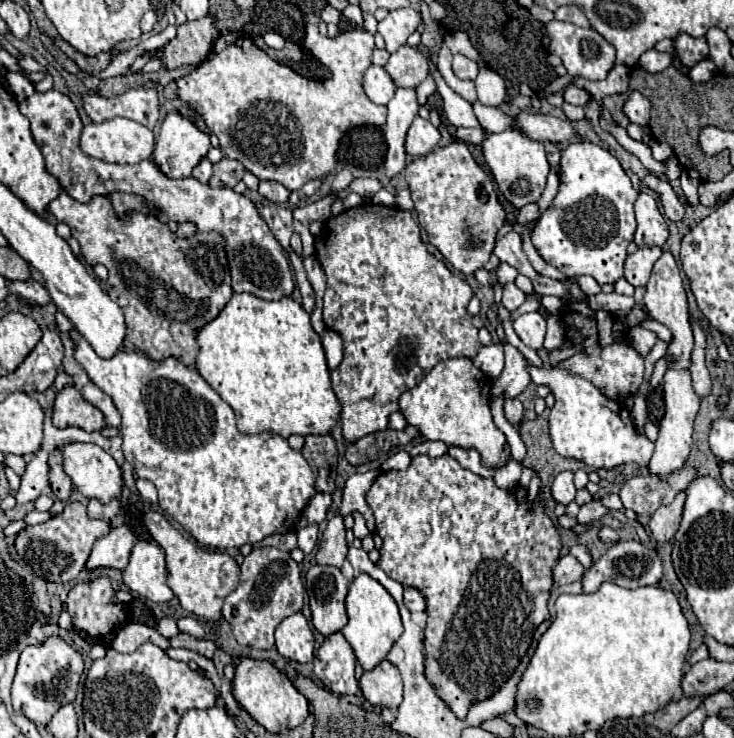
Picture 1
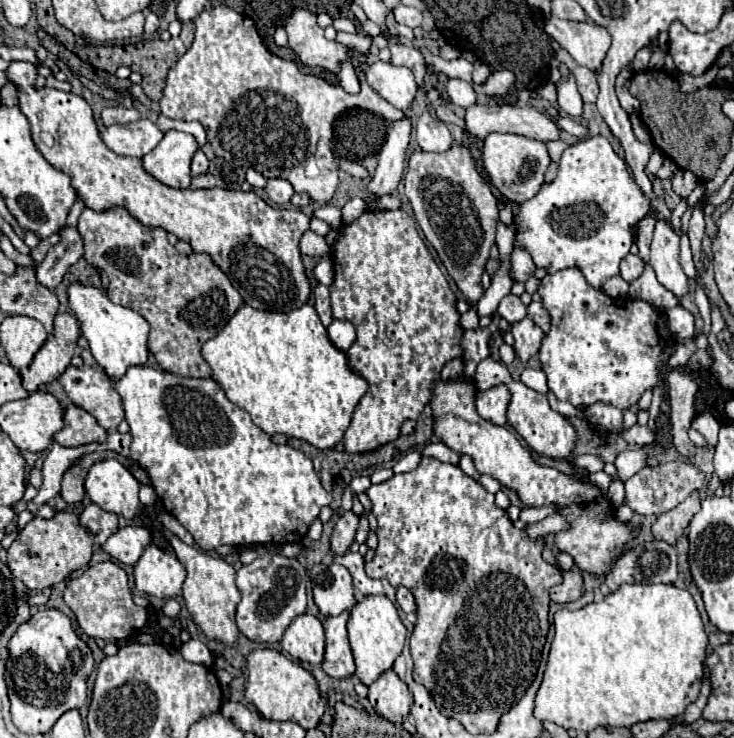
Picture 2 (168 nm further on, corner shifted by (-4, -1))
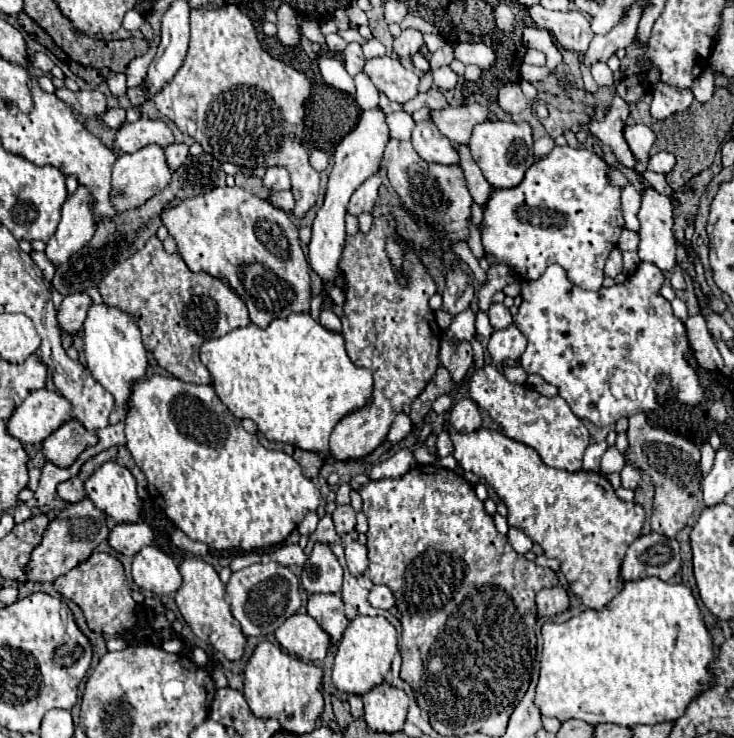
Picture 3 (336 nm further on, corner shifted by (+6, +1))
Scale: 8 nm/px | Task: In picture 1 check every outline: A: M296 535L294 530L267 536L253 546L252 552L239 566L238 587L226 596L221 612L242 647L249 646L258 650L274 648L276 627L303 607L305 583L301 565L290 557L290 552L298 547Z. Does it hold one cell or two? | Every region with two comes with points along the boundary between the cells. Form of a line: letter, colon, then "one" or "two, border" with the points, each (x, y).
A: two, border (253, 549), (258, 546), (266, 547), (270, 545), (289, 552)

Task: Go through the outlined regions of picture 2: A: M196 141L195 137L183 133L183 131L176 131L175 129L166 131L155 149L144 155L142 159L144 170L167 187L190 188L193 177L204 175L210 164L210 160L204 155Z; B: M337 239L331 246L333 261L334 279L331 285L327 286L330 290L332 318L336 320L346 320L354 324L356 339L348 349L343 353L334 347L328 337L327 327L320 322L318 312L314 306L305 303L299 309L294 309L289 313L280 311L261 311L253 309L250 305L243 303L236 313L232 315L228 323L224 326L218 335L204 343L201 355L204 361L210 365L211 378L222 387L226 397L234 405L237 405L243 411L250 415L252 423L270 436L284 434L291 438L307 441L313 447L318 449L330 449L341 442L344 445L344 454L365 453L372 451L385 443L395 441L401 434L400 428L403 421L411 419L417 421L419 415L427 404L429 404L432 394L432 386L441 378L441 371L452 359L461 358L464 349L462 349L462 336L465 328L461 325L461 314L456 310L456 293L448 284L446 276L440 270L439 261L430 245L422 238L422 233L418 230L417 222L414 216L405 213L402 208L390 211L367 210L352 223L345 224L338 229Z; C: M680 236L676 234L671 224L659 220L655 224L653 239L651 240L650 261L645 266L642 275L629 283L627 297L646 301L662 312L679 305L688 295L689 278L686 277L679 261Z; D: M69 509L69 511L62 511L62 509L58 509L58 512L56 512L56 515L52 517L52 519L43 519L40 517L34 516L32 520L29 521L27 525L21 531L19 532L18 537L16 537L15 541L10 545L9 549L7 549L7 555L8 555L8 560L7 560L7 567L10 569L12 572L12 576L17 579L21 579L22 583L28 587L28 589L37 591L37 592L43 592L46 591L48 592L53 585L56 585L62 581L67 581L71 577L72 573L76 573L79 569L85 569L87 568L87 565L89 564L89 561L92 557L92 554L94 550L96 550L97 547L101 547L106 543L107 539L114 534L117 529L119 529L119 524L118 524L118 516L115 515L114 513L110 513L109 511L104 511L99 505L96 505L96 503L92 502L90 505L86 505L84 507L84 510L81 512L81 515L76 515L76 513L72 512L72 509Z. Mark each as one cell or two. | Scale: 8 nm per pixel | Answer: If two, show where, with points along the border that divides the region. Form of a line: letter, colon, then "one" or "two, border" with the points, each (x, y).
A: two, border (200, 150), (191, 159), (190, 173), (193, 176)
B: two, border (346, 353), (347, 364), (367, 383), (367, 388), (352, 411), (341, 441)
C: two, border (648, 264), (651, 266), (655, 278), (679, 300)
D: two, border (79, 516), (79, 521), (93, 534), (96, 547)

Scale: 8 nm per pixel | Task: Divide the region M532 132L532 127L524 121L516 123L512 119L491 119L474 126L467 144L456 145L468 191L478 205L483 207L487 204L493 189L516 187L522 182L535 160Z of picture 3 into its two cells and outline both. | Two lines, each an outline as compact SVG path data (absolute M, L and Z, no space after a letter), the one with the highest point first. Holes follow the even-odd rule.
M491 119L474 126L467 144L482 175L493 189L516 187L522 182L526 171L535 160L532 132L528 123L516 123L512 119Z
M459 143L456 145L459 153L459 166L464 172L464 177L467 182L468 191L471 193L472 200L478 205L487 204L488 197L493 190L492 186L488 184L478 164L471 155L470 147L466 143Z

